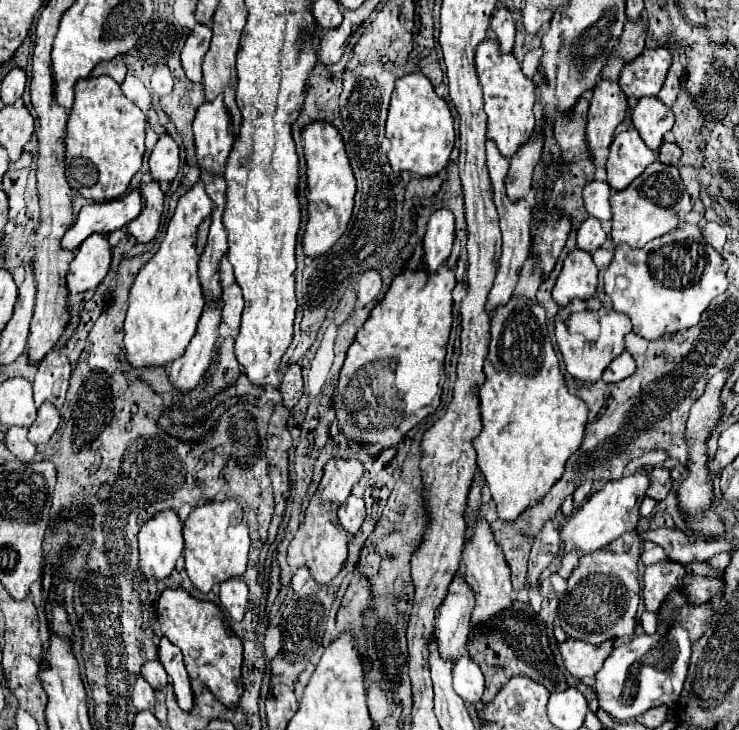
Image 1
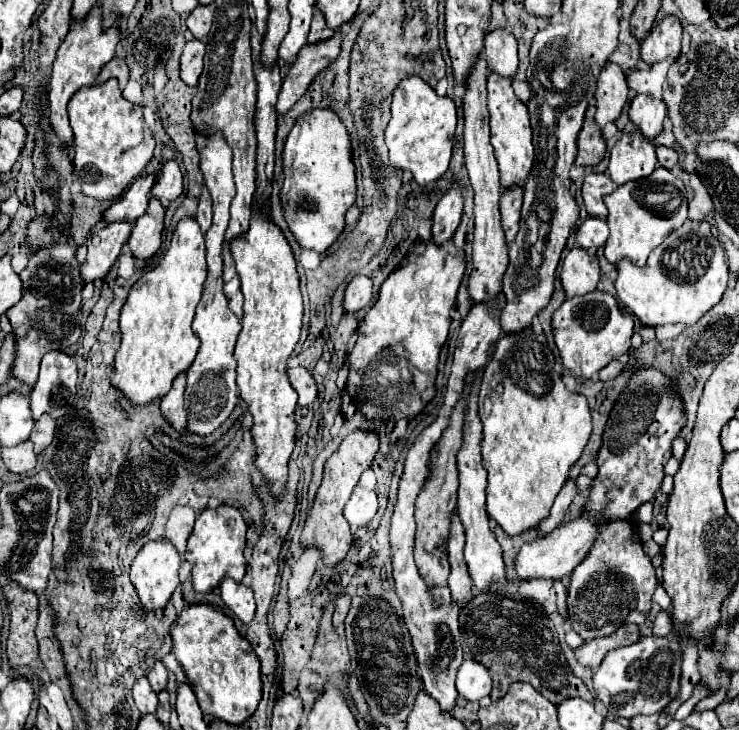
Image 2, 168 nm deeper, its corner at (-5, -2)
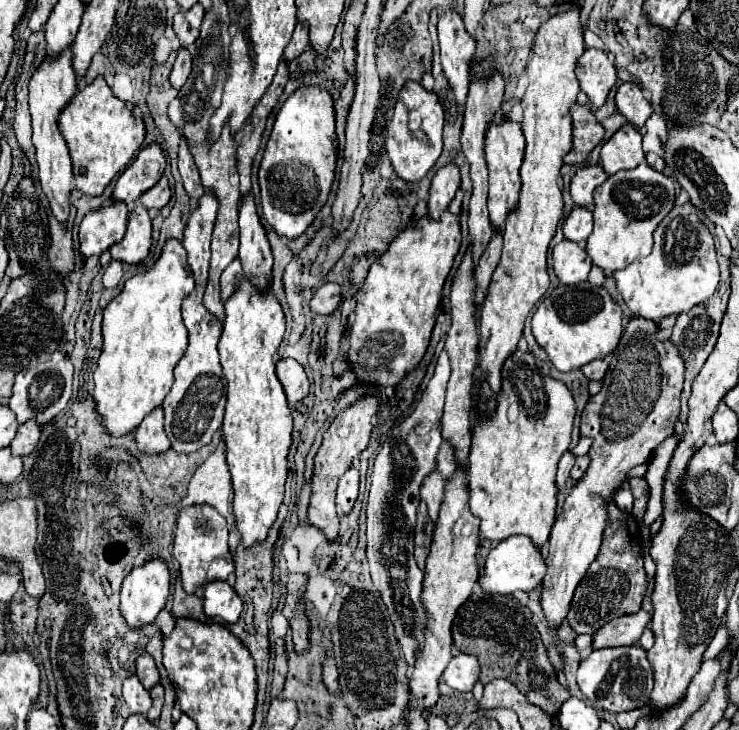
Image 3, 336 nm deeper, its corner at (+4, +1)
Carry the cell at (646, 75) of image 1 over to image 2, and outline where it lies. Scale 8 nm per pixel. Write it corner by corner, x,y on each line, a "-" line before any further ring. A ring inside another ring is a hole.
665,16
641,42
641,56
647,64
655,64
681,54
681,22
677,16

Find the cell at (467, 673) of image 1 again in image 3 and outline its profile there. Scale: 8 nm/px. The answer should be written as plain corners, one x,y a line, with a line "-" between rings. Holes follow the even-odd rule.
458,653
456,657
452,657
452,661
448,663
448,667
444,669
442,677
444,677
446,685
450,685
452,689
468,693
476,685
478,673
480,673
478,659
474,659
474,655

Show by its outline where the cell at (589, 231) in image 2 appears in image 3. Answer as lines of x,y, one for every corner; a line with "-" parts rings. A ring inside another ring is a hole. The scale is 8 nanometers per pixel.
574,207
574,211
564,221
564,237
574,243
584,243
594,229
594,217
590,209

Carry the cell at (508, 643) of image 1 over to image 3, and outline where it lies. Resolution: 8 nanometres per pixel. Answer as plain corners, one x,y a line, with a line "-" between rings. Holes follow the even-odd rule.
474,593
470,595
462,607
456,613
454,625
452,625
452,637
454,637
454,645
468,655
478,657
482,673
480,673
480,683
486,685
496,677
508,679
512,683
512,679
518,679
518,689
522,689
522,693
530,699
530,703
540,705
540,709
544,709
546,713
558,713
558,707
564,699
570,697
568,687
564,687
556,675
556,669
548,657
548,647
544,645
536,625
532,623
532,613
528,607
524,607
520,601
516,601
512,595
494,595
494,593

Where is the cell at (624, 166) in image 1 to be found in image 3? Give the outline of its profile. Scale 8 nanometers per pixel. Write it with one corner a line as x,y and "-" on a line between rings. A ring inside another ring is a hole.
624,125
620,127
600,151
600,165
606,175
614,175
622,169
634,169
646,159
642,149
642,135
636,127

